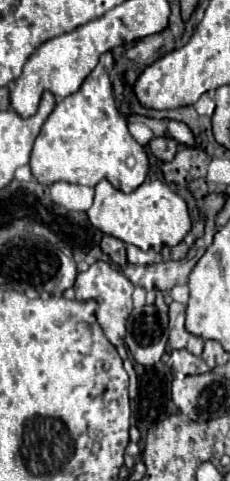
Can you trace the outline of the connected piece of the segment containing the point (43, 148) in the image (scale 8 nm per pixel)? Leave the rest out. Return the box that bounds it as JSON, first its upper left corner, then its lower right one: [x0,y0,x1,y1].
[30,53,150,194]

